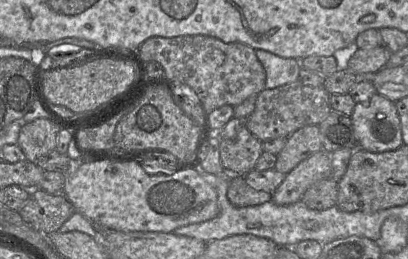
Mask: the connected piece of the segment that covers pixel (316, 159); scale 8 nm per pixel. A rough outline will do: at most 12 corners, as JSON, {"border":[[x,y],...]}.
{"border":[[331,153],[300,162],[272,193],[277,205],[301,201],[331,176]]}

